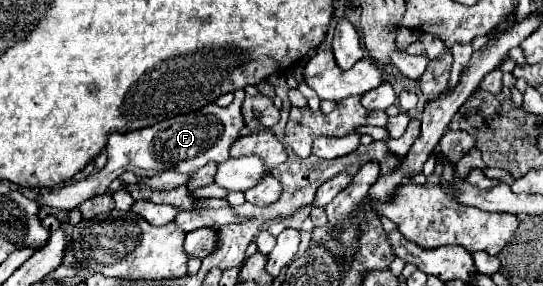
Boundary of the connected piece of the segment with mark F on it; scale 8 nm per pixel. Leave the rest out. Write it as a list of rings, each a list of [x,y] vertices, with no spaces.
[[[243,89],[236,90],[230,106],[220,108],[218,104],[204,106],[202,110],[176,116],[172,120],[130,132],[130,134],[110,134],[106,154],[108,162],[106,166],[88,176],[86,180],[80,180],[76,184],[66,184],[62,188],[50,190],[44,196],[38,196],[38,204],[46,204],[58,210],[74,210],[82,204],[82,200],[90,200],[98,194],[104,194],[106,188],[114,178],[118,178],[122,172],[134,172],[136,176],[156,176],[164,170],[176,170],[182,174],[190,174],[198,168],[202,168],[206,162],[226,162],[230,158],[230,146],[240,138],[240,130],[246,126],[242,118],[241,105],[245,99]]]

